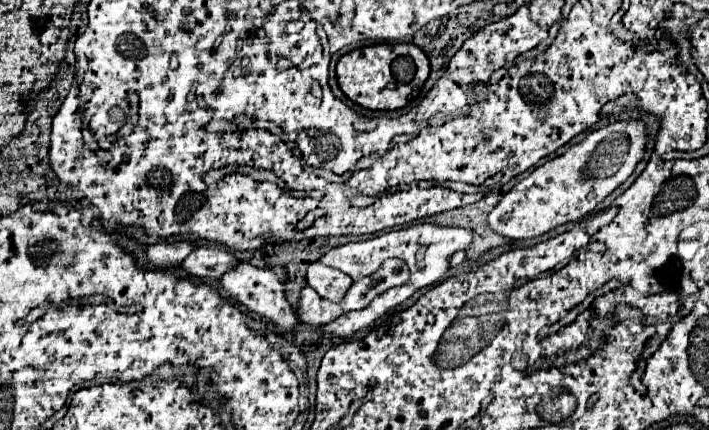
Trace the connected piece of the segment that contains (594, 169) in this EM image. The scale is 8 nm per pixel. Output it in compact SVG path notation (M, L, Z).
M615 122L593 130L583 142L537 166L527 178L513 186L489 212L487 226L509 240L525 240L543 236L561 224L577 222L631 176L643 158L643 150L643 122Z

